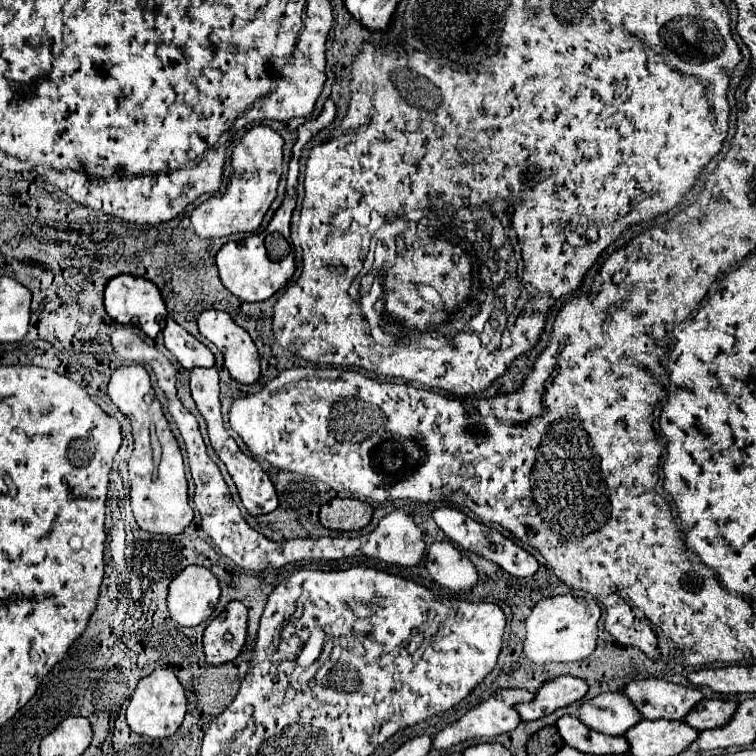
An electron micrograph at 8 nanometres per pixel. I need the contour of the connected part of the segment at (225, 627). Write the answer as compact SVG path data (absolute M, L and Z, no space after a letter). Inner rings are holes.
M240 601L228 603L222 615L218 615L204 631L204 655L208 665L224 665L232 659L236 659L242 651L242 645L246 641L246 621L248 621L248 609Z

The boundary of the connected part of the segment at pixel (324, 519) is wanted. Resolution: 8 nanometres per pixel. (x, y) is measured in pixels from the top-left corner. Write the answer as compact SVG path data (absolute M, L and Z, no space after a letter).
M332 499L320 507L320 523L334 531L356 531L370 523L372 505L358 499Z

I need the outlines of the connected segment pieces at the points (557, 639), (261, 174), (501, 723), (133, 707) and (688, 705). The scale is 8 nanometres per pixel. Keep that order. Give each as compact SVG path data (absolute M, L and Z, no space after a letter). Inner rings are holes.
M560 595L560 597L546 597L540 599L534 607L530 617L526 619L526 639L524 639L524 653L530 661L542 665L552 661L582 661L596 649L598 637L598 619L602 611L594 599Z
M254 125L244 135L244 139L234 147L232 153L234 175L224 195L206 199L190 215L190 221L198 237L214 239L234 233L250 233L260 227L270 203L276 197L276 187L280 181L280 167L282 167L282 145L284 145L282 137L266 125Z
M498 689L492 697L488 697L486 701L478 703L474 709L470 709L466 715L462 715L458 721L454 721L452 725L448 725L446 729L442 729L440 733L436 733L432 737L432 747L434 749L448 749L460 741L472 739L472 737L494 737L494 735L502 735L508 733L512 729L518 727L520 723L520 715L516 713L514 705L516 703L526 703L532 701L534 693L524 691L524 689Z
M156 669L148 677L140 679L126 709L126 721L134 733L158 739L170 737L180 727L184 713L186 713L186 695L180 681L170 669Z
M662 679L632 681L622 693L644 719L682 719L702 699L698 689L680 687ZM666 707L674 707L674 713L668 713Z

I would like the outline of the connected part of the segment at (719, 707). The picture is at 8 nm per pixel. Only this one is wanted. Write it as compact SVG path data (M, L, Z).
M704 699L700 701L686 717L684 721L694 727L696 731L704 731L704 729L716 729L726 725L734 711L736 711L736 703L734 701L720 701L720 699Z

